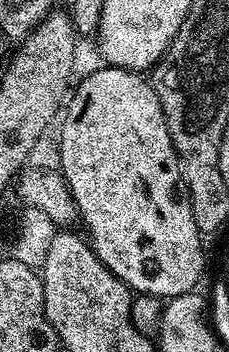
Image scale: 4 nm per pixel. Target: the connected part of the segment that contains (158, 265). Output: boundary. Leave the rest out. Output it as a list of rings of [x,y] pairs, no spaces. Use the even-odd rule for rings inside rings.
[[[99,67],[89,77],[84,78],[76,91],[73,90],[70,100],[67,102],[68,114],[64,117],[64,126],[60,129],[60,173],[65,185],[67,185],[75,212],[84,220],[84,225],[88,228],[86,232],[87,240],[90,242],[92,250],[98,255],[98,259],[107,267],[111,273],[122,283],[126,283],[133,294],[149,293],[161,299],[177,297],[183,293],[193,292],[200,281],[200,276],[204,273],[204,249],[200,246],[202,234],[200,228],[194,223],[194,211],[190,207],[188,190],[184,188],[184,180],[180,174],[180,160],[176,154],[174,143],[170,139],[168,124],[162,111],[162,103],[158,95],[152,90],[152,82],[147,76],[131,69],[118,69],[115,67]]]

